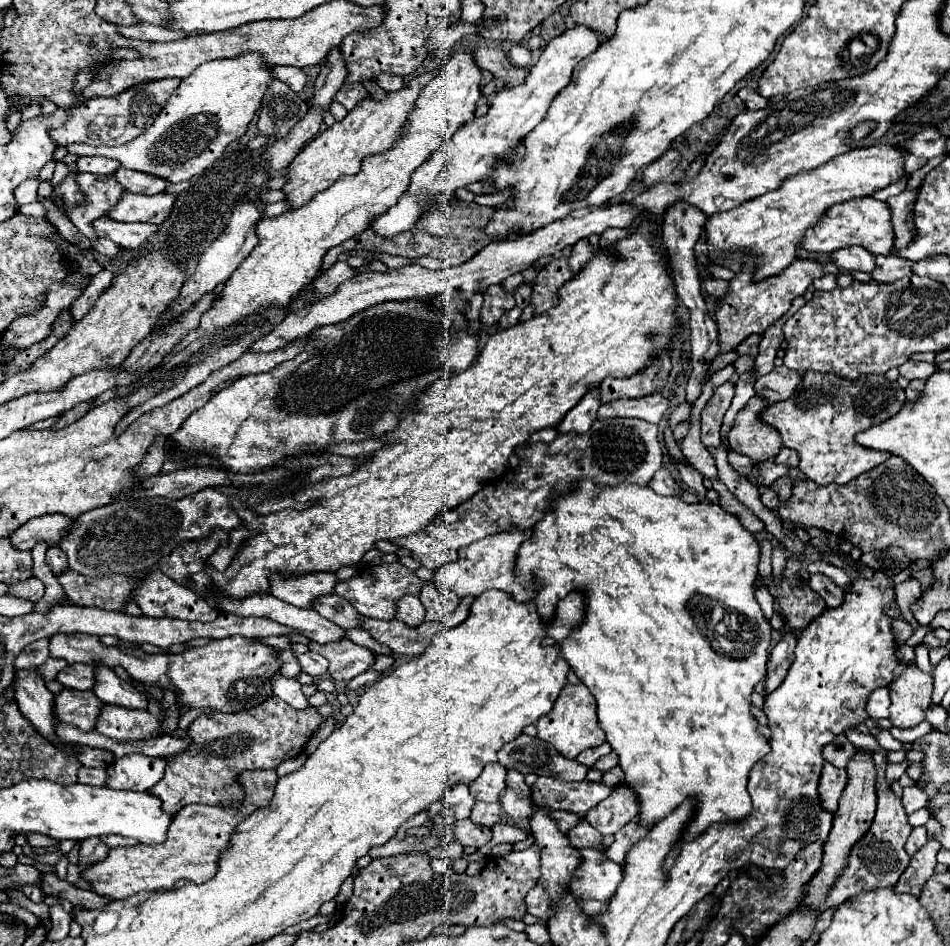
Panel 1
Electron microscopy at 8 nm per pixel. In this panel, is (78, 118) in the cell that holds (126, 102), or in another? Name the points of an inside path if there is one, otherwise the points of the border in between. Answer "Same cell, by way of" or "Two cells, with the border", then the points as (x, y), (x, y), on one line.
Same cell, by way of (113, 109), (99, 103), (87, 114)

